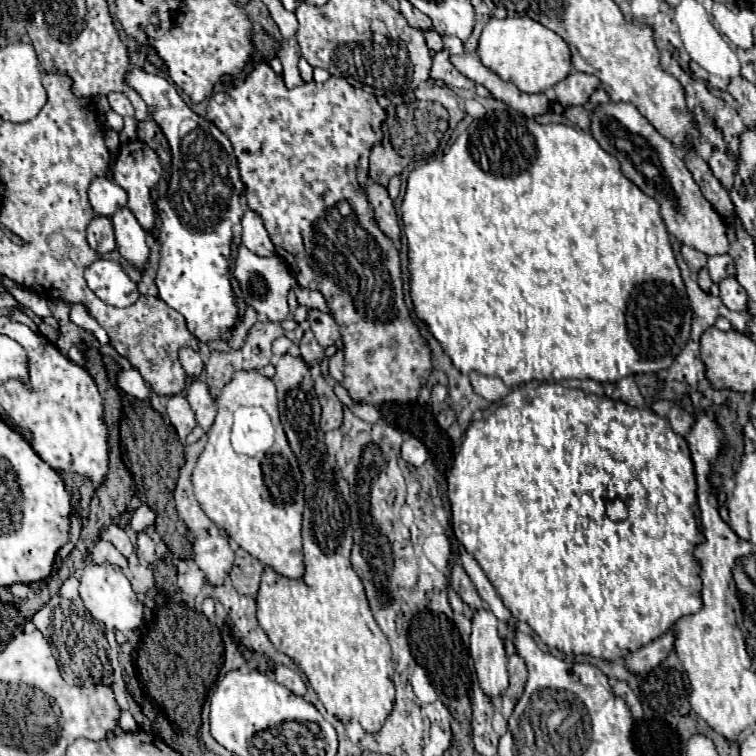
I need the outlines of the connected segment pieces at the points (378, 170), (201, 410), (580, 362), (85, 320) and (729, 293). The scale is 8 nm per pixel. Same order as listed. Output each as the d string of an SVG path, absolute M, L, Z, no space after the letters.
M382 126L382 130L384 130L384 142L380 146L376 146L370 156L370 176L374 182L384 186L384 184L388 184L388 180L392 176L400 174L408 162L414 161L415 157L402 158L390 144L388 127Z
M194 378L186 386L186 398L196 412L196 422L208 432L214 418L216 418L216 404L214 404L214 398L210 394L208 384L202 378Z
M488 110L486 116L482 120L474 120L466 132L462 132L456 142L450 146L448 154L444 156L444 162L438 162L438 160L432 160L432 162L426 162L424 166L418 166L416 170L410 172L408 176L408 184L406 184L406 196L402 200L402 222L404 222L404 232L406 232L406 238L408 238L408 256L410 256L410 272L412 272L412 278L410 278L410 284L412 284L412 300L414 300L414 308L420 316L420 320L424 320L430 328L430 332L434 334L434 338L444 346L444 352L452 358L454 366L462 372L462 374L468 374L468 372L478 372L482 376L496 376L500 378L506 386L514 388L518 384L526 384L526 382L532 382L532 380L538 380L538 382L560 382L560 380L568 380L568 378L594 378L594 380L600 380L600 382L618 382L626 376L634 376L634 374L650 374L650 372L660 372L664 368L670 368L674 358L682 352L682 348L686 346L688 338L690 338L690 322L692 322L692 310L688 308L688 296L686 296L686 286L682 282L682 276L680 276L680 268L676 264L676 258L674 258L674 252L672 252L672 246L668 242L668 230L662 222L662 216L660 216L660 206L654 198L646 196L636 184L632 184L620 170L620 162L604 152L600 148L600 144L594 140L592 134L584 132L584 130L578 130L578 128L572 128L572 126L564 126L564 124L539 124L536 121L524 120L520 114L516 112L510 112L510 110Z
M74 304L70 311L70 318L72 318L74 324L78 324L78 326L86 328L88 332L92 332L92 334L96 336L96 340L100 340L100 344L106 344L106 342L109 342L106 330L104 330L104 328L102 328L102 326L100 326L100 324L88 314L88 310L86 310L84 304Z
M734 276L724 278L718 286L720 286L720 300L724 302L726 308L736 310L736 312L744 312L748 308L746 290L738 284L738 280Z

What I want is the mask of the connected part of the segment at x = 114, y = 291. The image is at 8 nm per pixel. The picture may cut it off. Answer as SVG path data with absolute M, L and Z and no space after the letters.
M96 260L86 268L86 282L100 300L112 306L130 306L140 297L137 283L112 260Z

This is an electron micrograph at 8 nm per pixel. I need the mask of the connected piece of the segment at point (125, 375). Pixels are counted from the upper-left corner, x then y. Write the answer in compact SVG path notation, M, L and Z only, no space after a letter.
M120 372L118 374L118 386L126 394L132 394L132 396L136 396L140 400L150 400L150 388L144 382L140 372Z

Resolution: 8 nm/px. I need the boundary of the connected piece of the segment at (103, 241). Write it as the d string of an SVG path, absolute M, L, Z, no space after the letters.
M96 216L90 224L88 224L88 244L92 250L96 250L98 254L108 254L116 248L114 242L114 228L110 218L104 216Z

